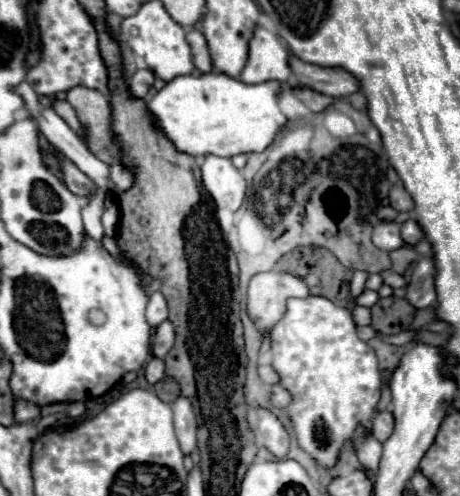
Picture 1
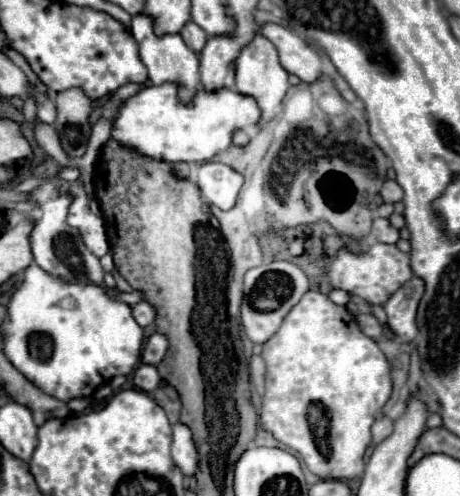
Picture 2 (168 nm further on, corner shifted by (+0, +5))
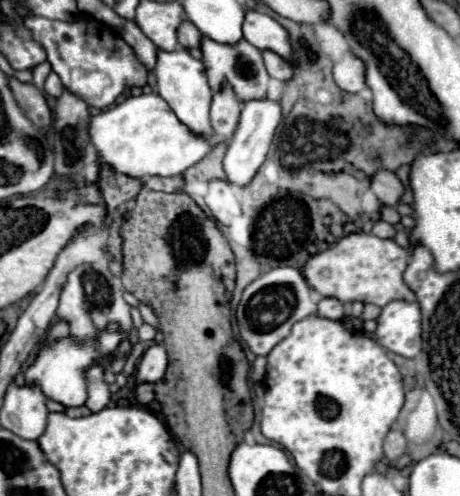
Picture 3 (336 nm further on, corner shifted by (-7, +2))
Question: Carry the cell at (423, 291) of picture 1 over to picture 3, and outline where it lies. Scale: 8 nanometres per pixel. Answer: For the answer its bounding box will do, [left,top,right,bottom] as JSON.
[374,302,420,358]

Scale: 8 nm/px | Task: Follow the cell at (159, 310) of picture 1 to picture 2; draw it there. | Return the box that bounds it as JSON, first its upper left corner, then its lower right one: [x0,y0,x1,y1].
[133,301,157,327]

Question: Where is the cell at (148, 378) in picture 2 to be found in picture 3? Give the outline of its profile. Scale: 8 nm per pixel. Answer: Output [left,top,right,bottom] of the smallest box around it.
[136,384,154,406]

